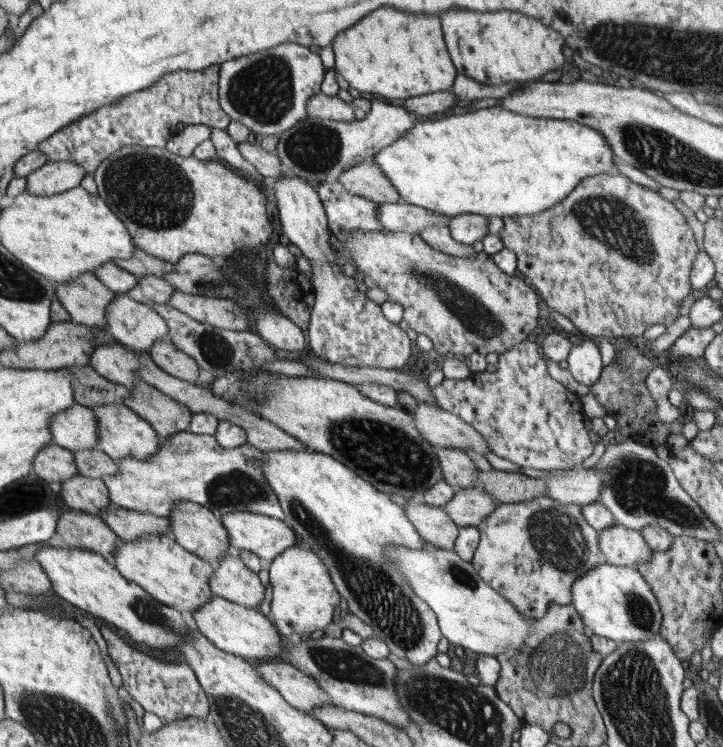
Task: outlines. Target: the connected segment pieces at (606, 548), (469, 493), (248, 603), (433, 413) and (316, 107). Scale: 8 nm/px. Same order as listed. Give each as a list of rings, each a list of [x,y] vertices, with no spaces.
[[[617,524],[599,532],[599,550],[605,564],[629,566],[633,570],[643,562],[651,562],[653,554],[641,532]]]
[[[459,490],[447,502],[443,512],[453,520],[455,526],[467,528],[477,526],[497,510],[497,500],[483,490]]]
[[[227,552],[221,558],[219,566],[215,566],[215,574],[211,576],[209,586],[213,596],[253,610],[257,610],[263,596],[267,596],[267,588],[263,588],[257,574],[243,564],[237,552]]]
[[[419,402],[415,412],[409,412],[415,420],[415,428],[423,434],[433,448],[457,448],[457,450],[473,450],[477,454],[491,452],[485,438],[465,420],[449,414],[443,408],[431,406],[427,402]]]
[[[315,94],[307,102],[307,116],[311,118],[323,118],[333,122],[353,122],[353,106],[341,102],[337,96],[329,98],[325,94]]]

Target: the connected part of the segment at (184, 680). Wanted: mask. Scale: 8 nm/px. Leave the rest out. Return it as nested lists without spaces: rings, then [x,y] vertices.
[[[107,626],[99,628],[99,630],[107,644],[107,652],[109,652],[115,668],[121,674],[123,690],[129,694],[129,698],[133,698],[135,704],[139,704],[143,708],[143,712],[155,714],[159,718],[159,722],[163,722],[163,726],[169,722],[181,722],[187,718],[207,720],[207,712],[209,712],[209,704],[205,698],[207,692],[203,690],[203,686],[201,686],[195,670],[191,670],[191,666],[183,664],[183,660],[179,660],[175,664],[157,662],[157,660],[133,650],[129,644],[125,644],[121,638],[117,638]]]

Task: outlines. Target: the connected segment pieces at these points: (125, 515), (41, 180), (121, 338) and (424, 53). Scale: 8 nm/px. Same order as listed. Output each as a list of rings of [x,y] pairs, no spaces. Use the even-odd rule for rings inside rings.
[[[105,506],[99,518],[109,526],[109,530],[113,530],[121,538],[121,542],[133,542],[145,534],[171,534],[169,518],[153,514],[141,514],[117,506]]]
[[[45,162],[25,178],[25,192],[33,196],[53,196],[77,188],[83,176],[83,166],[75,162]]]
[[[115,294],[107,306],[107,332],[113,340],[129,350],[149,352],[157,340],[167,338],[167,324],[161,314],[151,306],[143,306],[127,298],[127,294]]]
[[[379,8],[355,26],[343,30],[333,42],[335,72],[359,92],[385,98],[413,98],[439,90],[451,90],[457,76],[447,52],[437,16],[413,16],[391,8]]]

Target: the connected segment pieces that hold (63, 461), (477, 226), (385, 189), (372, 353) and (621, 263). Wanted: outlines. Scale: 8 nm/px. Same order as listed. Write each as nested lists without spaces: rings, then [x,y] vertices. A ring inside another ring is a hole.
[[[49,444],[47,448],[43,448],[37,454],[37,458],[33,460],[33,470],[47,484],[51,484],[51,482],[61,484],[63,480],[69,480],[75,474],[79,474],[77,460],[75,460],[73,452],[65,450],[61,446],[55,446],[55,444]]]
[[[459,214],[447,220],[447,230],[455,242],[473,246],[473,242],[481,242],[487,236],[487,218],[479,214]]]
[[[365,160],[359,166],[351,166],[335,182],[341,182],[351,194],[363,196],[377,204],[399,202],[399,192],[383,174],[383,170],[373,164],[373,160]]]
[[[289,172],[275,178],[273,194],[277,200],[281,234],[291,242],[291,246],[299,248],[301,256],[311,264],[315,288],[315,306],[307,332],[307,338],[311,338],[311,354],[319,360],[345,368],[401,370],[411,356],[411,342],[395,322],[389,322],[383,316],[379,304],[367,300],[365,294],[357,290],[357,282],[353,278],[339,272],[339,266],[335,264],[335,250],[329,242],[333,234],[327,230],[327,214],[319,194],[315,194],[305,180],[289,176]]]
[[[617,172],[583,178],[579,182],[579,186],[575,186],[575,190],[563,202],[559,202],[557,206],[553,206],[545,212],[539,212],[539,214],[533,214],[533,216],[501,218],[501,222],[503,222],[503,230],[499,234],[499,240],[501,240],[505,250],[511,250],[511,254],[515,254],[515,258],[517,258],[517,276],[521,276],[523,282],[527,286],[531,286],[543,298],[543,302],[547,304],[549,310],[559,312],[565,318],[569,318],[571,324],[577,328],[577,332],[581,332],[587,340],[599,340],[599,338],[611,338],[613,340],[617,336],[623,336],[623,338],[633,338],[635,342],[639,342],[643,332],[649,330],[651,326],[655,326],[655,324],[663,324],[665,328],[671,326],[679,318],[677,312],[679,312],[681,300],[693,294],[693,290],[689,286],[689,272],[691,272],[691,266],[695,262],[695,256],[697,256],[699,248],[695,244],[693,232],[691,232],[689,224],[685,222],[683,214],[679,214],[673,208],[671,202],[663,200],[659,196],[659,192],[653,192],[649,188],[633,184],[629,178],[625,178]]]

